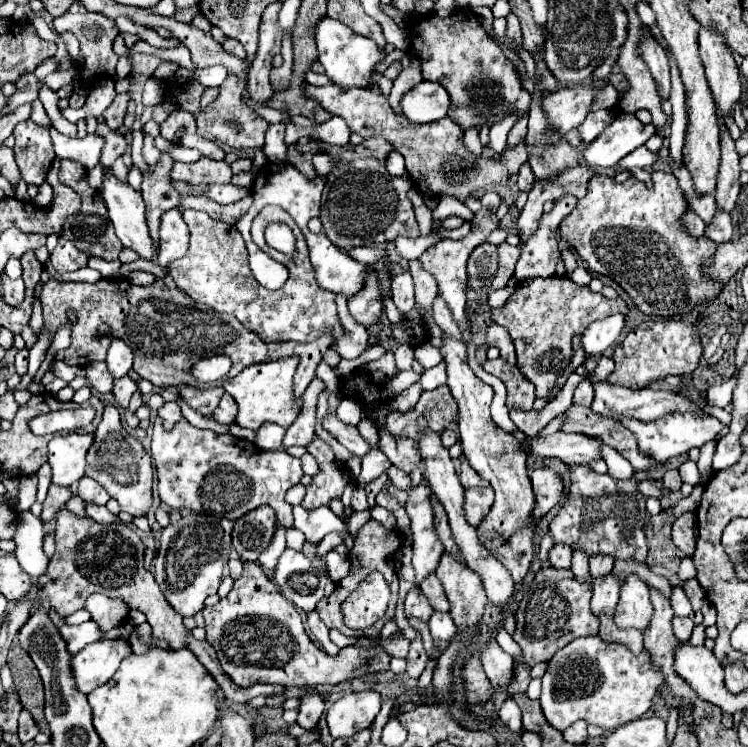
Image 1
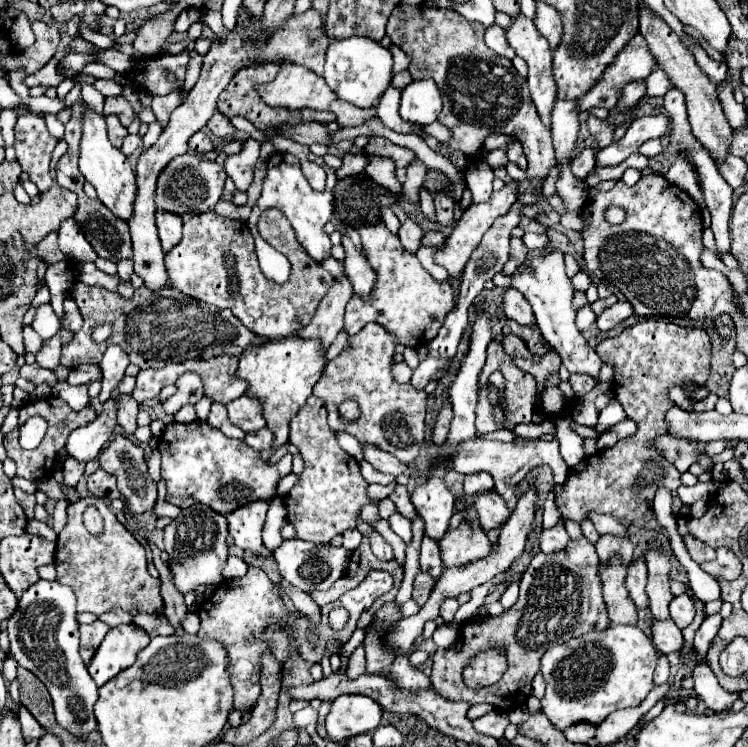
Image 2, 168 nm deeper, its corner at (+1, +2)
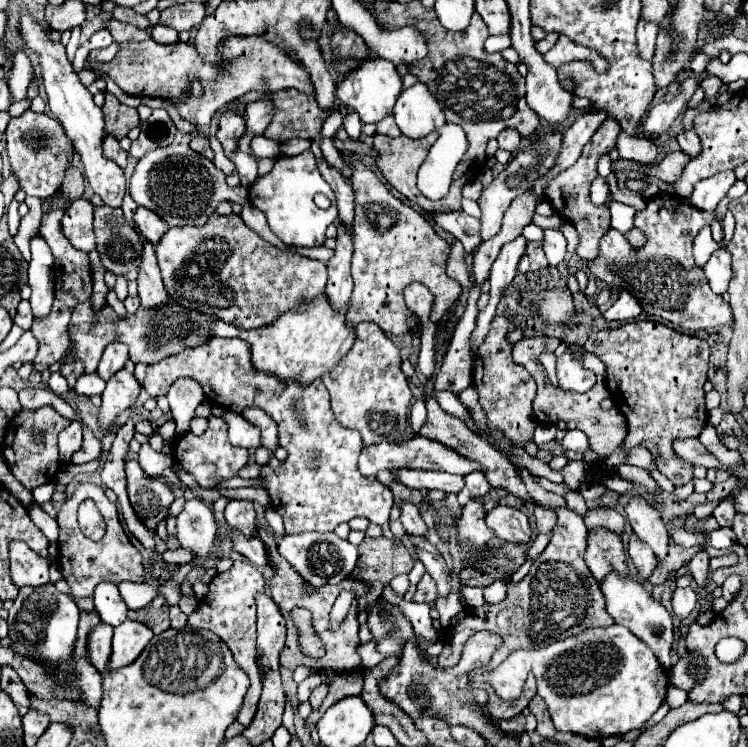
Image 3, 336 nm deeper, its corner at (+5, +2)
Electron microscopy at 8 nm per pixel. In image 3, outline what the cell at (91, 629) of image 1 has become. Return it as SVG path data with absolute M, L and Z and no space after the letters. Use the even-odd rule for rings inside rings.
M100 622L96 628L90 630L88 642L86 642L86 658L100 672L104 670L104 664L108 662L110 644L112 644L112 626Z

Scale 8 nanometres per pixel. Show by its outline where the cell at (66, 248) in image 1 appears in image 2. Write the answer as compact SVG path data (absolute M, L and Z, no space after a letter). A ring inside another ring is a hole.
M74 216L66 218L60 224L58 244L60 244L60 250L64 250L64 254L70 254L72 258L76 258L80 262L94 262L98 258L96 252L94 252L94 248L88 244L86 236L82 234L80 226L76 224Z

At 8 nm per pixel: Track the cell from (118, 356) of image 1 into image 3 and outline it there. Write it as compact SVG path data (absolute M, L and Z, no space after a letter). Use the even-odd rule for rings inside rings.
M114 342L114 344L108 344L104 354L102 354L102 360L98 364L98 374L102 380L108 380L110 376L114 376L120 368L124 368L128 360L128 346L120 344L120 342Z

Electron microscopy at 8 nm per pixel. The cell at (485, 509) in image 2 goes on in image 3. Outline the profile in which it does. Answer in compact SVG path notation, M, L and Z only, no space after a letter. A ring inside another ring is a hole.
M496 506L486 514L486 524L488 528L494 530L494 534L506 542L514 544L524 544L528 542L532 530L528 524L526 514L512 506Z

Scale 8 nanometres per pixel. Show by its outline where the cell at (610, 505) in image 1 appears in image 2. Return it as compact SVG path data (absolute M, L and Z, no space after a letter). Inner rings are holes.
M642 320L614 338L602 340L596 346L596 352L602 362L614 366L614 398L622 404L628 418L636 422L638 430L634 436L586 456L576 464L570 470L568 480L554 486L556 504L562 512L562 520L570 518L582 522L588 518L588 512L594 510L598 514L610 514L624 526L630 526L634 518L646 514L648 500L654 498L658 486L676 490L682 484L680 472L656 452L654 440L668 432L664 414L674 406L668 390L672 386L684 388L688 400L694 404L694 392L688 392L686 386L706 384L710 372L710 338L698 328L682 328L664 320Z

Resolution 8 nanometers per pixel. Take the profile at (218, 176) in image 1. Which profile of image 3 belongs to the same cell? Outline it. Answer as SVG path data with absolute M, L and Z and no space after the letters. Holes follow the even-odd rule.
M148 96L141 97L141 104L152 109L164 108L176 124L177 132L170 146L156 148L138 160L136 170L130 178L130 194L138 206L156 212L168 226L200 226L210 218L210 214L216 212L216 206L220 202L232 200L244 204L248 200L248 190L244 186L228 186L222 170L218 170L208 158L200 156L198 152L192 152L190 138L198 130L192 130L192 124L182 120L177 108L168 100Z

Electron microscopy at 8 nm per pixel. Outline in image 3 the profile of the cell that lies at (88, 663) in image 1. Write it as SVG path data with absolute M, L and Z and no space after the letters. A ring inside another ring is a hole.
M126 620L120 626L116 626L114 638L112 638L112 654L110 654L106 672L132 664L140 656L140 652L146 648L152 636L154 634L148 626L134 620Z

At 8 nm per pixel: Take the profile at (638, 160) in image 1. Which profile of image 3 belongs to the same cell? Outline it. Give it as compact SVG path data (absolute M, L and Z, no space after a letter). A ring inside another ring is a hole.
M720 244L720 248L710 256L710 260L704 266L704 274L710 282L710 288L716 294L724 294L728 288L728 280L732 276L730 272L730 252L726 250L724 244Z

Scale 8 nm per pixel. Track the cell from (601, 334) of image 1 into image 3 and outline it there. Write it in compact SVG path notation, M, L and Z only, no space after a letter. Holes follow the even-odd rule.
M622 292L618 296L618 300L602 316L608 322L614 322L614 320L618 320L618 322L630 322L630 320L636 320L640 314L642 314L642 308L636 302L636 298L630 296L628 292Z

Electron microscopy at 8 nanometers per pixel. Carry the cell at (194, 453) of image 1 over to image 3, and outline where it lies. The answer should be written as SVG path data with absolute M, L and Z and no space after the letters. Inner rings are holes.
M210 418L206 432L200 434L200 436L188 432L180 438L174 438L172 450L174 450L172 460L176 460L176 464L180 464L184 472L194 476L196 484L202 490L214 490L220 482L238 476L238 472L248 464L248 450L236 448L236 446L230 444L228 426L224 424L222 418Z

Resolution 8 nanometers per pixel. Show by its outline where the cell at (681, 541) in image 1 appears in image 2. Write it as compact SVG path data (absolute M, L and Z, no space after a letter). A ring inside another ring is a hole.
M686 536L686 538L684 538L684 544L686 544L686 548L688 548L688 552L690 552L690 556L692 556L692 560L694 560L696 564L710 562L710 560L714 560L714 556L716 556L716 550L712 550L712 548L706 546L706 544L702 544L700 540L694 540L692 536Z

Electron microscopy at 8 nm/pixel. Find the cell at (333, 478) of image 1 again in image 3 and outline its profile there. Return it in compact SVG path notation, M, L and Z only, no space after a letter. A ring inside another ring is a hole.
M214 338L204 342L200 348L184 350L172 358L164 358L158 364L148 366L146 378L142 382L142 388L150 396L162 396L168 392L170 384L178 376L192 376L196 378L206 394L206 400L218 406L224 406L226 410L236 410L240 412L246 406L258 406L264 412L268 412L274 422L278 424L278 442L282 448L288 450L288 458L282 468L270 470L270 474L260 474L264 478L264 486L270 494L272 508L282 516L286 534L302 534L302 532L332 532L338 524L350 522L356 516L368 518L372 524L386 524L390 518L390 508L392 508L392 492L390 488L382 486L374 476L362 476L358 472L358 456L362 450L362 440L356 430L342 428L336 424L332 410L330 410L330 398L328 390L324 388L322 380L314 380L310 388L300 388L298 384L280 384L280 380L274 380L272 376L264 376L262 372L256 372L252 368L250 356L248 356L248 344L244 340L236 338Z

